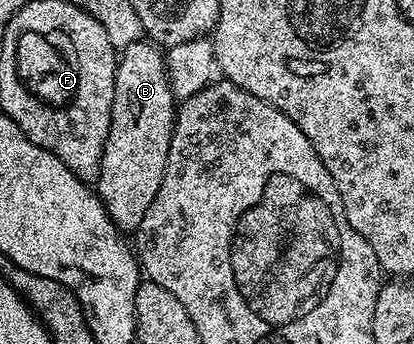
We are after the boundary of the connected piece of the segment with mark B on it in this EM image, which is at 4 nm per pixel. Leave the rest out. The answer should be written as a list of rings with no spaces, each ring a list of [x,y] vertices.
[[[149,40],[134,42],[121,51],[116,62],[108,140],[104,144],[96,179],[98,197],[102,199],[110,219],[123,232],[137,231],[140,220],[144,220],[144,212],[152,208],[152,200],[156,200],[156,192],[160,192],[160,184],[164,180],[164,168],[168,160],[168,148],[174,135],[175,117],[176,99],[170,90],[170,75],[163,51]]]

